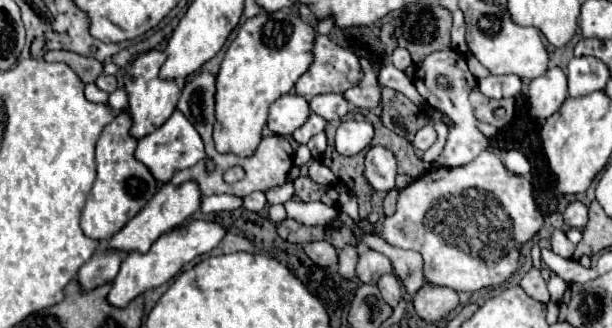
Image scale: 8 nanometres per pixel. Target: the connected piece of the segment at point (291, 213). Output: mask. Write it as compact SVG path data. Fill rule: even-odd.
M289 200L285 202L285 210L289 218L295 218L301 224L307 226L333 226L337 218L337 208L325 206L321 202L297 202Z

